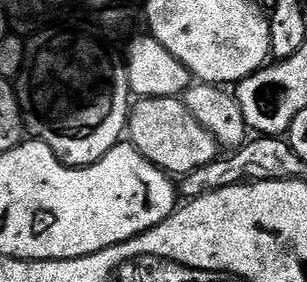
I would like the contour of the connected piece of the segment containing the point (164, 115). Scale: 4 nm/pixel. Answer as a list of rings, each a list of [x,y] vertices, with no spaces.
[[[150,97],[137,99],[129,109],[127,135],[140,154],[165,173],[183,176],[219,157],[217,139],[196,120],[183,99]]]

